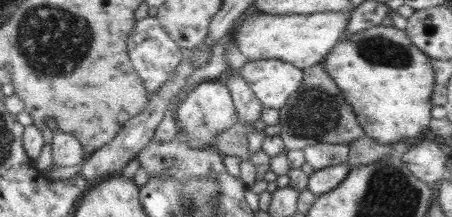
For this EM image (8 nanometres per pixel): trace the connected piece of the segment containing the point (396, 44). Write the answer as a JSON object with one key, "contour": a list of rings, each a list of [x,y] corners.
{"contour":[[[378,24],[368,30],[343,34],[343,39],[326,54],[324,71],[332,77],[332,81],[340,87],[344,99],[352,105],[360,127],[365,135],[372,137],[381,144],[393,144],[404,139],[412,139],[430,125],[431,101],[436,87],[435,71],[431,59],[420,49],[417,49],[405,34],[405,30],[392,26]]]}

